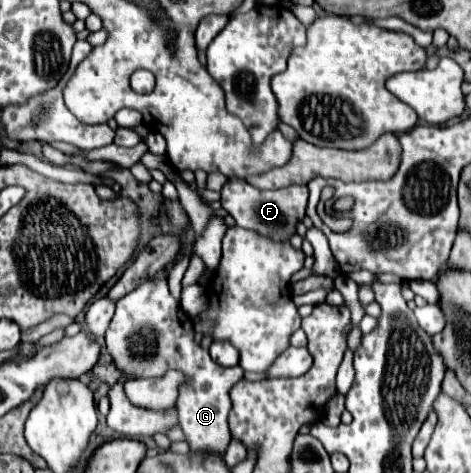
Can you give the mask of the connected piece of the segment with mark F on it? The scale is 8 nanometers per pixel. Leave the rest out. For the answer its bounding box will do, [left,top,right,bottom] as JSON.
[222,179,308,241]

